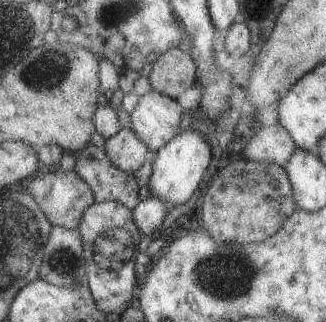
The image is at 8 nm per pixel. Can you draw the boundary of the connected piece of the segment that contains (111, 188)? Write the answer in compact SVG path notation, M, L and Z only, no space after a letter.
M90 143L86 144L76 157L74 171L92 188L96 202L114 200L133 210L139 203L138 191L140 189L134 174L124 173L110 163L106 157L105 149Z

